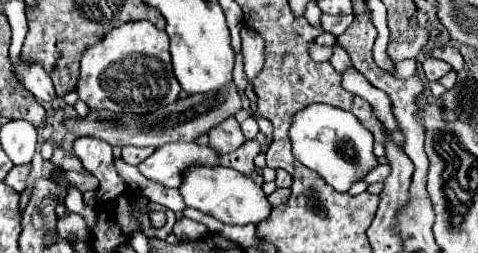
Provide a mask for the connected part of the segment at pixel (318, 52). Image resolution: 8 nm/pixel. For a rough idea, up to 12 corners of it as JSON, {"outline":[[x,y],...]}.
{"outline":[[308,43],[310,57],[314,61],[328,61],[332,49]]}

